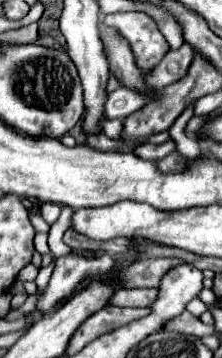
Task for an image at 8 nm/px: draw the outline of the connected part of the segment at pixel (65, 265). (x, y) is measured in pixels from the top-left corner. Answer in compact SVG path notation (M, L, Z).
M69 254L55 260L53 276L45 288L45 292L37 298L37 310L43 314L55 312L63 300L67 300L77 286L95 274L105 274L113 270L113 258L103 254L99 258L83 258L77 254Z

